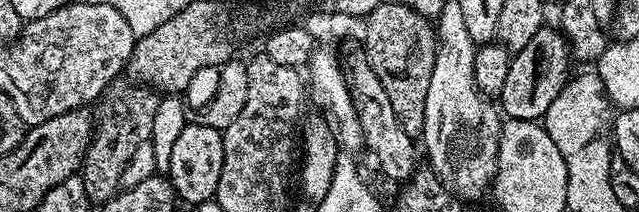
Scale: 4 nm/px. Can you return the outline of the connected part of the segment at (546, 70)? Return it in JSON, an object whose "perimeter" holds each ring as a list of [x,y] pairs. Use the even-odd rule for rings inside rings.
{"perimeter":[[[542,27],[535,31],[531,43],[512,54],[513,62],[507,71],[507,80],[503,83],[503,91],[499,98],[500,112],[506,118],[540,122],[547,107],[555,103],[559,91],[565,88],[571,77],[571,54],[567,42],[556,28],[549,28]]]}

